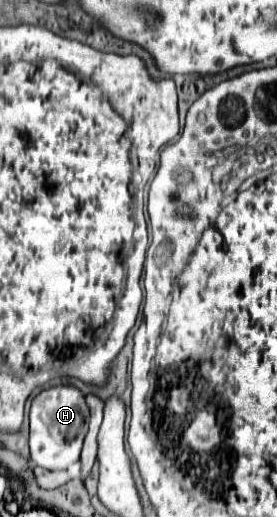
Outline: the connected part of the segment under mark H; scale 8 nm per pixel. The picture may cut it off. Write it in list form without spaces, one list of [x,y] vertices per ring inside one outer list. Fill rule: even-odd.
[[[55,381],[55,385],[45,387],[31,403],[31,463],[49,471],[67,469],[79,461],[83,449],[83,437],[87,435],[87,401],[85,395],[71,383]]]

